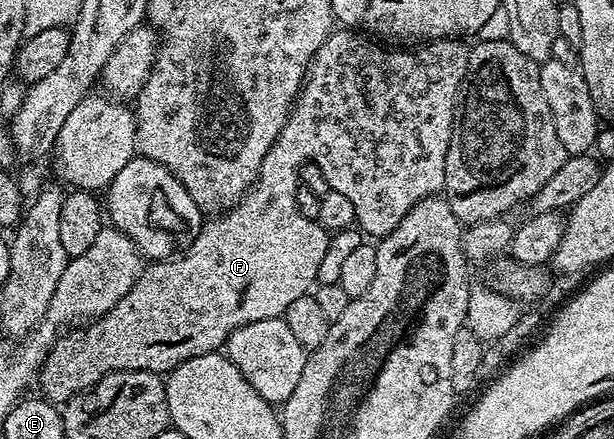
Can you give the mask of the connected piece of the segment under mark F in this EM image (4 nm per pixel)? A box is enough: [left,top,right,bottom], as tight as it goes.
[38,30,470,402]

